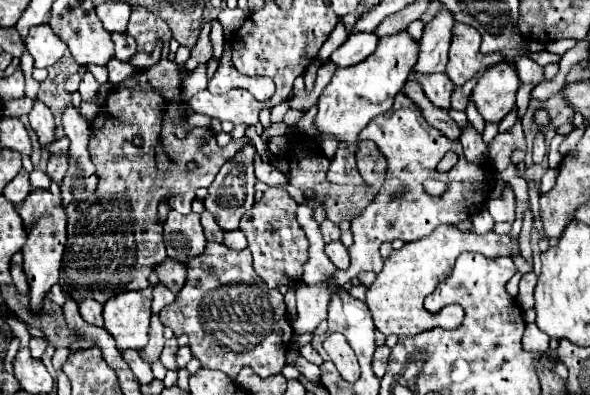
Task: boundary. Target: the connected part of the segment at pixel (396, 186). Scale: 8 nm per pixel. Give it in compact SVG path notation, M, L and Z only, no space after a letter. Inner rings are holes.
M402 91L394 100L390 111L384 115L374 117L364 131L360 131L359 141L370 140L384 153L388 161L388 173L382 189L378 191L376 199L356 217L352 219L352 233L354 243L348 249L350 251L350 267L347 270L338 270L331 280L313 285L301 284L296 289L297 317L292 321L292 327L296 333L312 333L318 327L320 321L327 319L330 295L336 287L342 287L345 283L356 278L360 271L374 271L380 273L382 269L382 257L380 257L380 245L384 241L402 239L406 243L416 241L424 235L430 235L434 227L442 223L460 223L466 219L472 219L476 213L480 213L486 207L486 201L490 199L490 191L496 185L496 171L494 167L474 167L468 159L464 159L460 151L460 143L454 139L448 139L446 135L440 135L436 127L430 127L418 105L412 103ZM448 153L458 153L458 163L448 173L438 173L434 165L440 163L440 159ZM426 179L438 179L448 185L444 195L432 197L424 191L422 183Z

